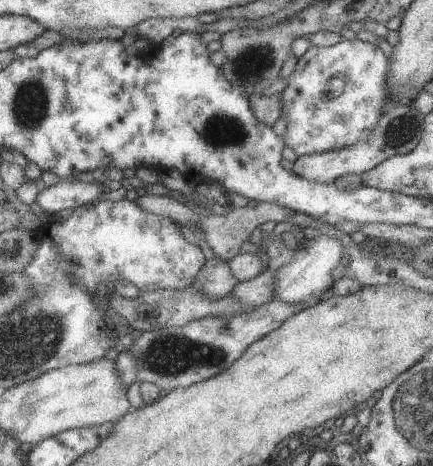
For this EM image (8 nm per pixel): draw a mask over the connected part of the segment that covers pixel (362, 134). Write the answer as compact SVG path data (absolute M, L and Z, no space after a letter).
M360 39L343 40L329 47L310 46L296 59L294 71L287 77L287 85L280 91L279 118L284 118L283 146L291 148L296 156L313 155L343 149L365 141L380 116L390 108L386 75L389 60L378 45Z

